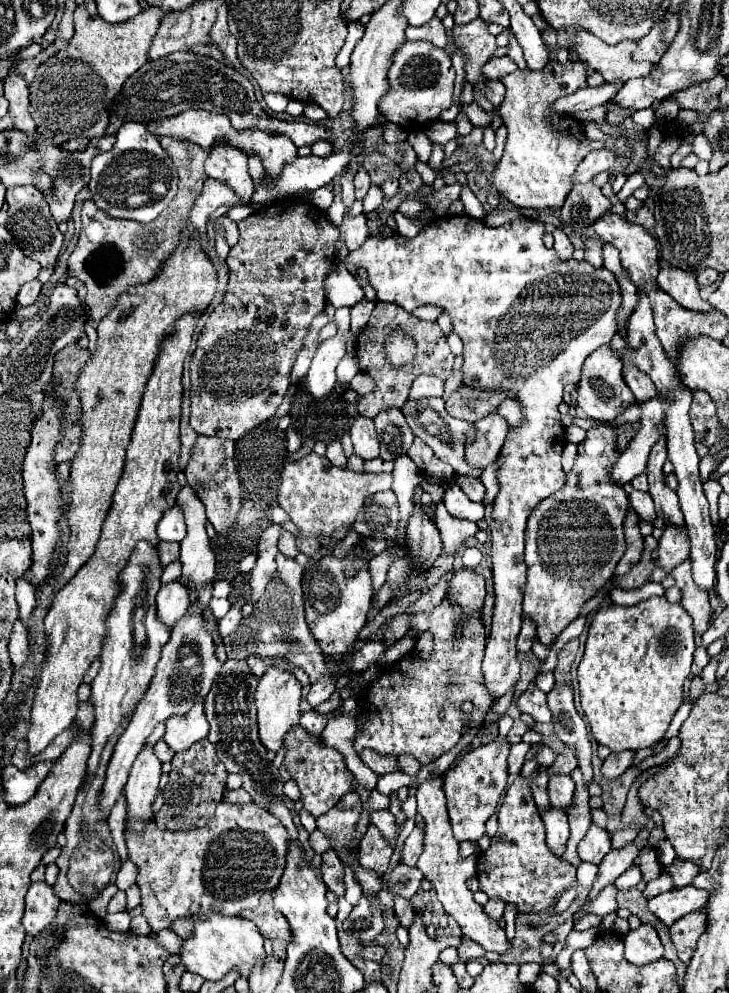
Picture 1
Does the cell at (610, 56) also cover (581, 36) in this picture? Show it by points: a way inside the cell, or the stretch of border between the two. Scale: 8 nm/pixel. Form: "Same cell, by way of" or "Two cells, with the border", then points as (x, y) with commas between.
Same cell, by way of (596, 49)

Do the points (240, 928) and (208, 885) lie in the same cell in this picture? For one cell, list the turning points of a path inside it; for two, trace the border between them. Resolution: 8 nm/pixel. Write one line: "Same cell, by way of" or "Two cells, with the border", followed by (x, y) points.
Two cells, with the border (194, 920), (205, 920), (208, 916), (211, 916), (211, 913), (218, 913), (229, 917), (239, 916)

